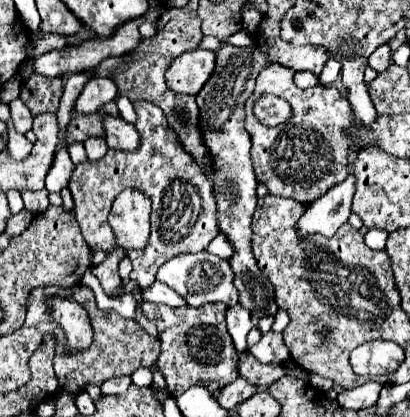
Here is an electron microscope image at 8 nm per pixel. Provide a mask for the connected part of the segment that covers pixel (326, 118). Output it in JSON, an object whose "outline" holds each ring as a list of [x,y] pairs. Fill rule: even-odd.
{"outline":[[[280,63],[266,65],[258,79],[252,97],[246,101],[246,129],[252,139],[252,165],[256,179],[268,187],[272,195],[290,197],[300,203],[312,203],[322,197],[332,185],[338,185],[346,177],[346,129],[352,123],[346,97],[336,87],[314,85],[300,89],[294,83],[294,69]],[[262,95],[278,95],[292,107],[292,117],[276,127],[262,125],[252,111],[252,105]]]}

